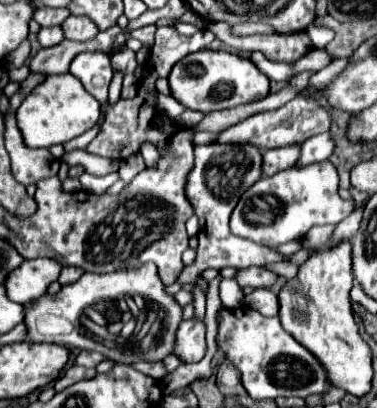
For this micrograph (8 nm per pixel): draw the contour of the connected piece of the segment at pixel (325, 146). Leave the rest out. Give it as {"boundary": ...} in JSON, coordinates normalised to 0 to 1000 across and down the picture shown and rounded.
{"boundary":[[[875,326],[833,331],[801,350],[801,380],[796,380],[790,404],[822,404],[822,400],[865,395],[886,375],[886,360],[891,360],[891,350],[886,350],[886,336]]]}

